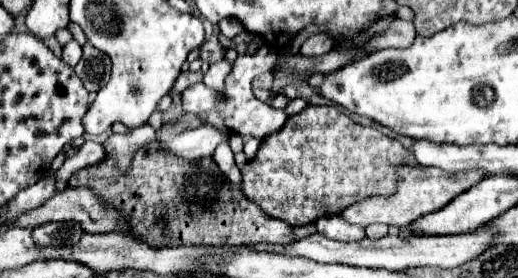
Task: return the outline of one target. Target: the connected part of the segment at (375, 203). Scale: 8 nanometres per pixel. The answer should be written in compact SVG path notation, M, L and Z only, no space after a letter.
M403 165L399 167L399 191L391 197L367 197L361 199L349 207L345 207L339 217L345 219L347 223L355 223L361 227L367 227L371 223L385 223L385 225L395 225L399 229L409 227L409 223L413 223L415 219L429 215L433 211L443 209L449 201L453 201L457 195L461 195L463 191L467 191L469 187L473 187L475 183L479 183L485 173L481 171L467 171L467 173L445 173L437 167L411 167L411 165Z

